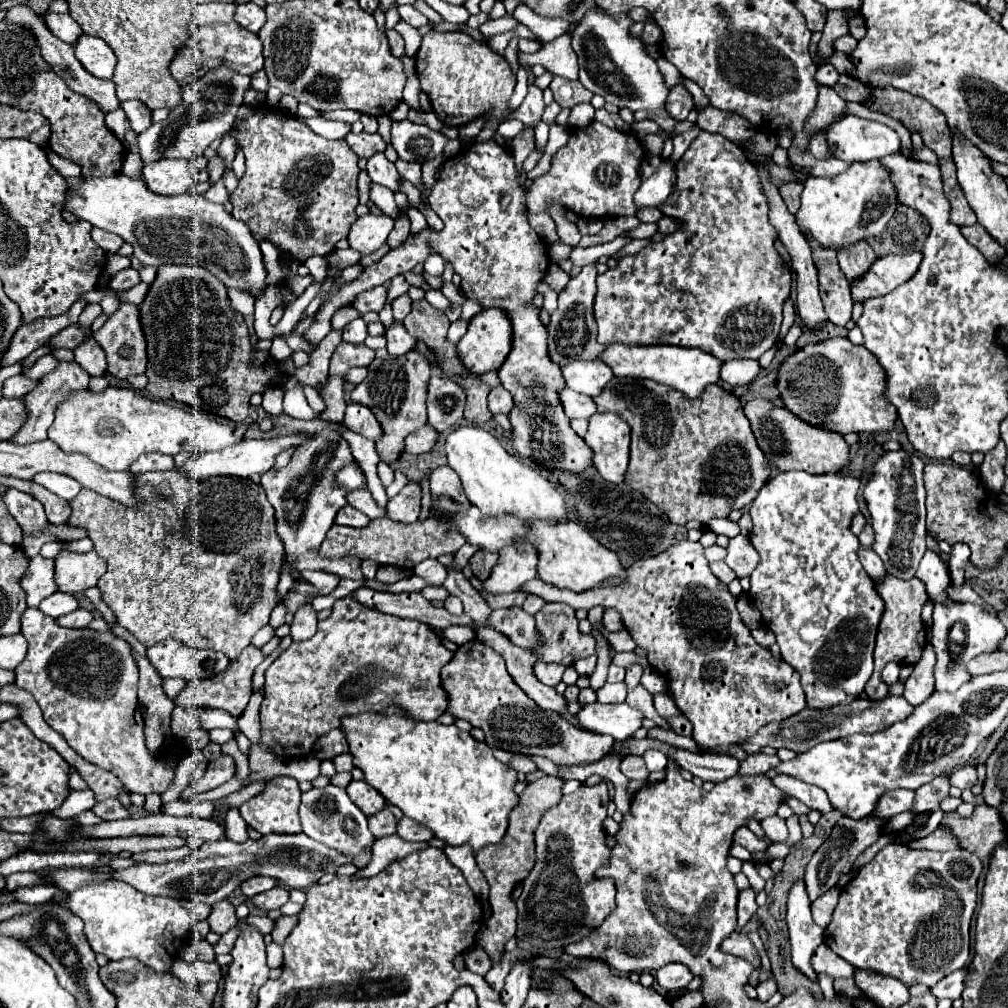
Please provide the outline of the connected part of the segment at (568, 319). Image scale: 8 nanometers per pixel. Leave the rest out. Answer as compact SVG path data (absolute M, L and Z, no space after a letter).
M588 264L582 268L578 276L570 280L566 290L558 294L558 308L550 316L548 328L548 356L554 364L560 368L574 362L574 360L594 360L598 358L598 352L602 352L602 344L588 342L586 350L586 338L596 338L596 322L594 322L594 294L596 294L596 266Z

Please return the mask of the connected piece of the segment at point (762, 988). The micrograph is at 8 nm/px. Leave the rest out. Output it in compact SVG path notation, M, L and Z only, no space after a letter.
M770 978L770 980L766 980L766 982L760 982L756 990L758 990L758 1000L760 1000L760 1002L766 1002L766 1000L776 992L776 980Z

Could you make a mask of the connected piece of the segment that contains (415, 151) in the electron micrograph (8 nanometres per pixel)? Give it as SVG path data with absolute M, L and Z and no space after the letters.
M392 120L392 148L400 160L424 162L438 154L444 154L448 138L442 132L430 130L426 124L414 124L406 120Z

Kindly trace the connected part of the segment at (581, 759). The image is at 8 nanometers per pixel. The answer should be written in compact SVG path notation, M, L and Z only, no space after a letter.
M480 640L462 644L454 658L442 668L444 688L450 694L448 712L456 718L468 720L474 728L484 730L486 744L502 748L506 752L518 752L528 756L544 756L556 764L590 764L604 758L614 744L614 738L596 732L578 730L562 716L538 708L508 676L504 658Z

